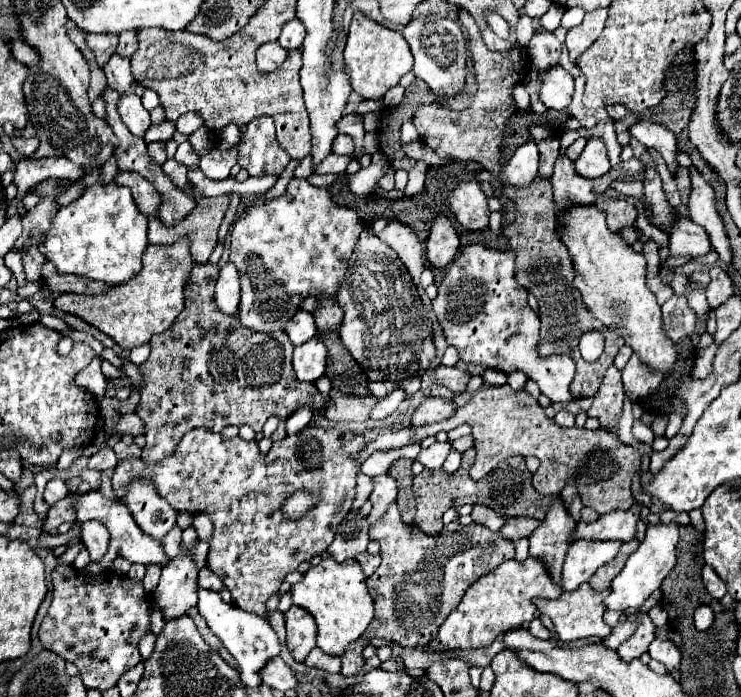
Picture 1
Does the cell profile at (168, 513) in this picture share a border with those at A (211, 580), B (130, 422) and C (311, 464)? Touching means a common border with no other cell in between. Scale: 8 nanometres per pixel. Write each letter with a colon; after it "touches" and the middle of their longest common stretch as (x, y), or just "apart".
A: apart
B: apart
C: touches (154, 488)

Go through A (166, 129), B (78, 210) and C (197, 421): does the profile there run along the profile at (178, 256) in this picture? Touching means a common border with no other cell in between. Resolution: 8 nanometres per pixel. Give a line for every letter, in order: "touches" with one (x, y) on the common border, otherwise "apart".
A: apart
B: touches (136, 273)
C: touches (182, 307)

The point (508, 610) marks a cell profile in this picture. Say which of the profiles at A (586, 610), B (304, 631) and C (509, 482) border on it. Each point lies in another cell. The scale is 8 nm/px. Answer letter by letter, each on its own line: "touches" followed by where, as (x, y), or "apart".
A: touches (543, 598)
B: apart
C: apart

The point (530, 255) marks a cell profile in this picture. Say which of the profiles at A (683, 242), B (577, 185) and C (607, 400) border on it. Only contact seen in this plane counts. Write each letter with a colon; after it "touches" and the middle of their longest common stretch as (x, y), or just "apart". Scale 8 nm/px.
A: apart
B: touches (554, 208)
C: touches (602, 379)

